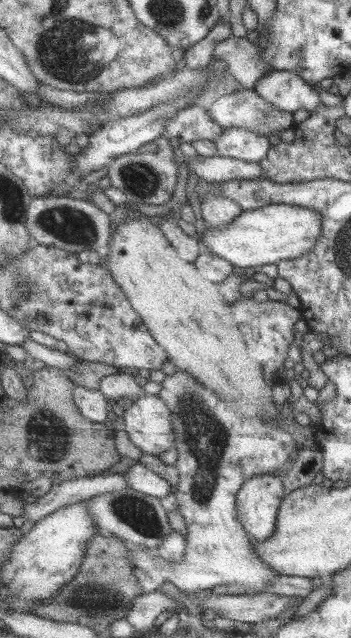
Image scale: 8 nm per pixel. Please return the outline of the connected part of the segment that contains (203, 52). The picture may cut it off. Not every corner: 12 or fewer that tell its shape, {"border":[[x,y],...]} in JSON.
{"border":[[221,21],[204,40],[184,52],[184,66],[209,66],[216,47],[232,36],[230,23]]}

